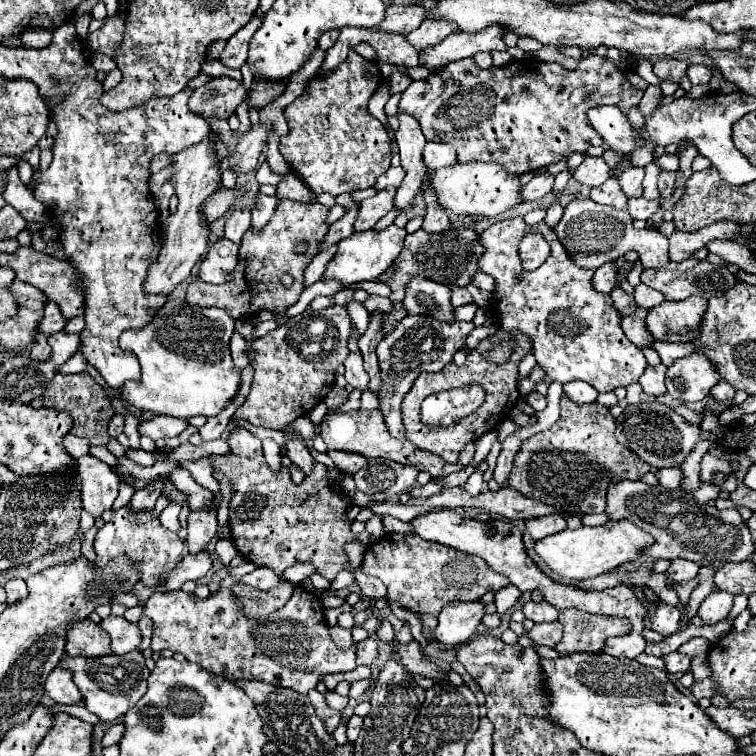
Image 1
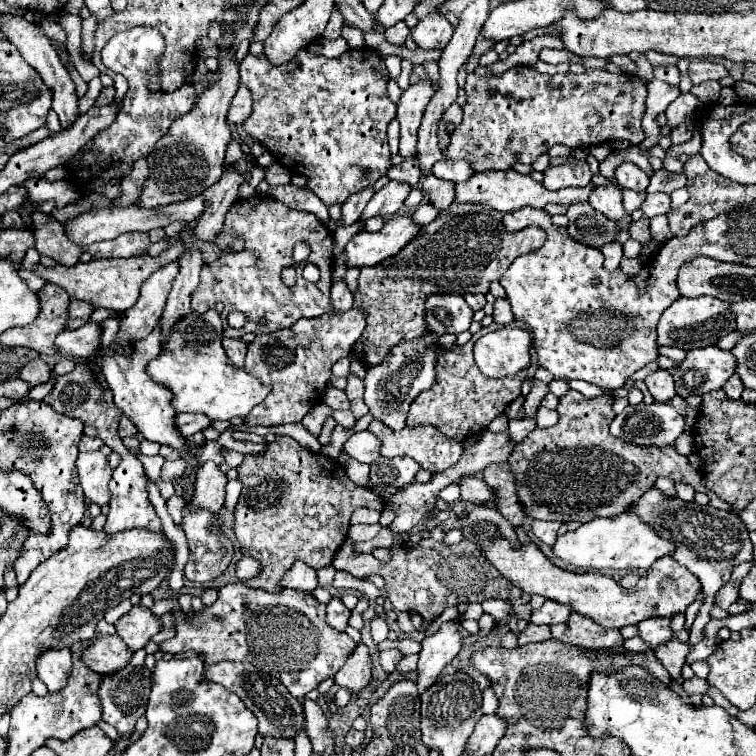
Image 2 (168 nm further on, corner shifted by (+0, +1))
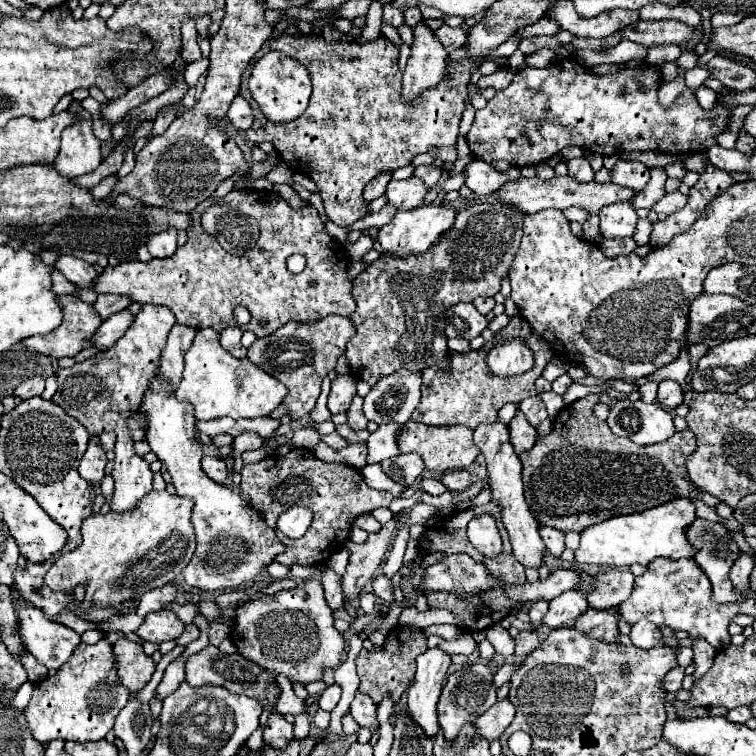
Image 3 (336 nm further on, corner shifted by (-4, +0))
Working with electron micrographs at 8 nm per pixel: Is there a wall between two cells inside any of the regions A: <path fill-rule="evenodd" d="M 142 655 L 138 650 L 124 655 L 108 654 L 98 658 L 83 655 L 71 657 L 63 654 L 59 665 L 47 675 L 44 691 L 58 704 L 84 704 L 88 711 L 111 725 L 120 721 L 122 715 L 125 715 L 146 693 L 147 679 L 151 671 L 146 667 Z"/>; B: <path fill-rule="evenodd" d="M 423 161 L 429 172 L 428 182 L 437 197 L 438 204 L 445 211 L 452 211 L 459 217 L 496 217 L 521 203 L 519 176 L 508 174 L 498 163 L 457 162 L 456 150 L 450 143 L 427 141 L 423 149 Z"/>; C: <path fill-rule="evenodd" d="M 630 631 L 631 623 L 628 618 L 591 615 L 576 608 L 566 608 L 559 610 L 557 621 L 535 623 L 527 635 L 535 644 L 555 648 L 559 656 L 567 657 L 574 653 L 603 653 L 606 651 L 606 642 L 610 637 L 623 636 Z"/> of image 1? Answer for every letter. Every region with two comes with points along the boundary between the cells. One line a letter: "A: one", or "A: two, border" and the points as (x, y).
A: two, border (57, 667), (66, 667), (69, 670), (83, 703)
B: two, border (457, 162), (443, 166), (429, 170)
C: two, border (557, 621), (562, 626), (562, 635), (555, 647)

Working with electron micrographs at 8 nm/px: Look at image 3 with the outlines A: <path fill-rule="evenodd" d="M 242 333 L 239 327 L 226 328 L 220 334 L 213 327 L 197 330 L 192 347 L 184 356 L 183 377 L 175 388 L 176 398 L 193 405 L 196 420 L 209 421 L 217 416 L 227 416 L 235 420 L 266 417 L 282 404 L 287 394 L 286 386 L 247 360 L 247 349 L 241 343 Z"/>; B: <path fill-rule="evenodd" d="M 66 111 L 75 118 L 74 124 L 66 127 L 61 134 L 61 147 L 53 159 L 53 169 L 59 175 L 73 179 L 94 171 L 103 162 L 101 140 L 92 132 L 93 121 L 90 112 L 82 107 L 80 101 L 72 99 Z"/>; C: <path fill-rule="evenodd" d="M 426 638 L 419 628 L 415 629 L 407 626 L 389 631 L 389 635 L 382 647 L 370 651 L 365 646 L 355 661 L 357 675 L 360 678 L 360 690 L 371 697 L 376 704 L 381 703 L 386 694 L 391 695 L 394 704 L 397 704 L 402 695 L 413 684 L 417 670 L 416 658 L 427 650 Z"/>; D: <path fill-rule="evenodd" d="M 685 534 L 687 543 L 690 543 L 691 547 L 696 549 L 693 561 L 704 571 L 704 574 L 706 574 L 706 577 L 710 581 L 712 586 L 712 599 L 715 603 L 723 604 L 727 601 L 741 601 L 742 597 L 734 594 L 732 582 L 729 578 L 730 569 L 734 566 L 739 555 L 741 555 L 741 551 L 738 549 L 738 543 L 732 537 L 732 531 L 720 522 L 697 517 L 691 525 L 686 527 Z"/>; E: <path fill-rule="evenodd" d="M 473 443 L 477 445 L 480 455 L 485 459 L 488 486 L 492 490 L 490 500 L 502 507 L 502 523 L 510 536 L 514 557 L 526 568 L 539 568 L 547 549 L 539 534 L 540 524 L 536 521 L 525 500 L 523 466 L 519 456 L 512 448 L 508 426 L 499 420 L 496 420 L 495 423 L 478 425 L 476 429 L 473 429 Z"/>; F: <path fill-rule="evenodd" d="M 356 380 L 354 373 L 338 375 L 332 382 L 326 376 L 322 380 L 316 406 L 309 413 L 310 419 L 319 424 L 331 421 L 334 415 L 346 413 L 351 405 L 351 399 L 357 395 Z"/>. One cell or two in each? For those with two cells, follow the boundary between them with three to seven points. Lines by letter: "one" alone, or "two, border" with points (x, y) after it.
A: two, border (219, 334), (219, 342), (228, 351), (234, 356), (246, 358)
B: one
C: one
D: one
E: one
F: two, border (331, 382), (326, 404), (332, 415)

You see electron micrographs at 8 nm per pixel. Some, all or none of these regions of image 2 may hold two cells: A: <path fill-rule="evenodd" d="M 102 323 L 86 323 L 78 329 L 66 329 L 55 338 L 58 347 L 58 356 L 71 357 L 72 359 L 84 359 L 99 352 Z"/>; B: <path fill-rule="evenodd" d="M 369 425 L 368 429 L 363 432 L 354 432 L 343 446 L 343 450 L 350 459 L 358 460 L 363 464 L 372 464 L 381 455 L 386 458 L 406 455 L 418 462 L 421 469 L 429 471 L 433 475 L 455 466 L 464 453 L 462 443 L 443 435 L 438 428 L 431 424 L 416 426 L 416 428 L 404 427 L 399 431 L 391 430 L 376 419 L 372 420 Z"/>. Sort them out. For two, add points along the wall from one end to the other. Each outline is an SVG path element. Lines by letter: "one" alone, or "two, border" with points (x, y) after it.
A: one
B: two, border (367, 430), (371, 431), (380, 440), (381, 454)

